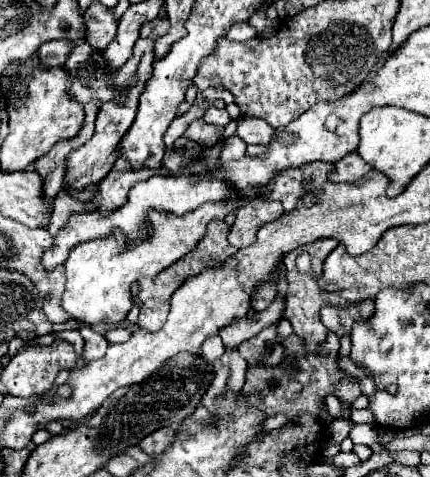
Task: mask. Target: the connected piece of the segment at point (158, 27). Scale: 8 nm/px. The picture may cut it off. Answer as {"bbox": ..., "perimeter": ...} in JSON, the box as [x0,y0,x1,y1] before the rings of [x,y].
{"bbox":[141,18,169,38],"perimeter":[[[155,18],[153,22],[147,22],[143,28],[141,28],[141,38],[161,38],[169,32],[169,22],[165,22],[165,18]]]}

